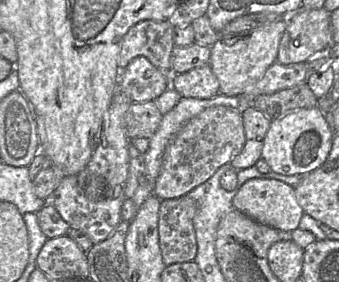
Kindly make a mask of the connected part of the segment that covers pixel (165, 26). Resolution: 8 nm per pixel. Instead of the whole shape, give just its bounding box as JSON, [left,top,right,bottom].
[120,20,175,71]

